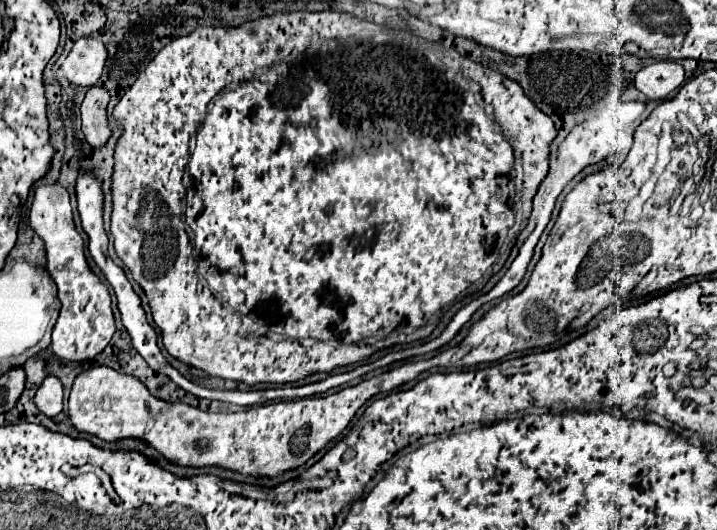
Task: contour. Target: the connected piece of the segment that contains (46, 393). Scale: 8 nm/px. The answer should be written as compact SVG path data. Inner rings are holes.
M47 376L35 396L37 408L45 416L57 416L63 410L63 386L55 376Z

